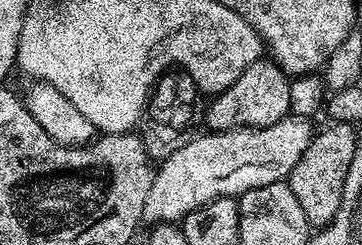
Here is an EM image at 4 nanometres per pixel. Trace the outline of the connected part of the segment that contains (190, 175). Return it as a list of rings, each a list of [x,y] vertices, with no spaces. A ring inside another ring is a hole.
[[[286,117],[270,127],[204,133],[182,147],[174,146],[156,168],[151,193],[143,207],[144,222],[177,223],[187,213],[216,199],[240,197],[251,189],[288,180],[315,136],[315,127],[309,123],[312,122],[305,117]]]

